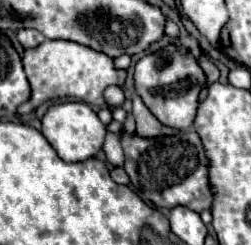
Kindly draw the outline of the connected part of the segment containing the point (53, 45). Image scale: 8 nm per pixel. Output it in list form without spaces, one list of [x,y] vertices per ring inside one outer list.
[[[45,40],[33,50],[25,50],[23,66],[31,84],[31,98],[17,109],[20,116],[34,111],[39,104],[51,98],[77,98],[91,106],[103,106],[103,92],[107,86],[123,86],[127,72],[115,68],[107,54],[69,40]]]

